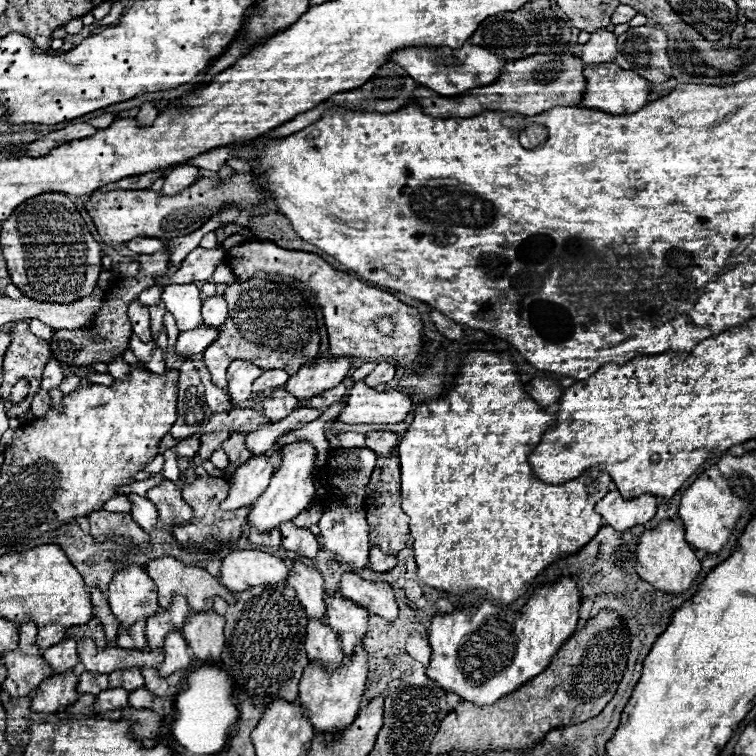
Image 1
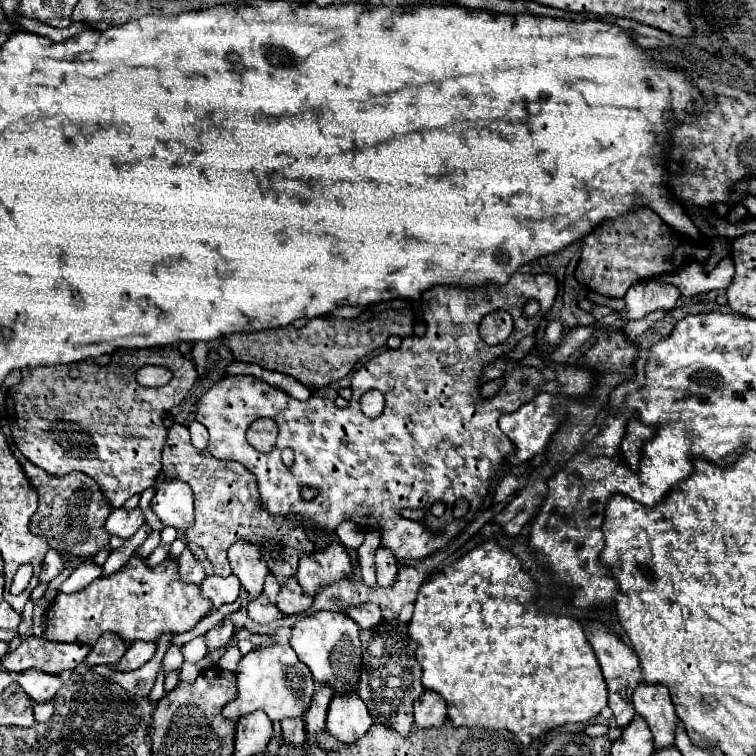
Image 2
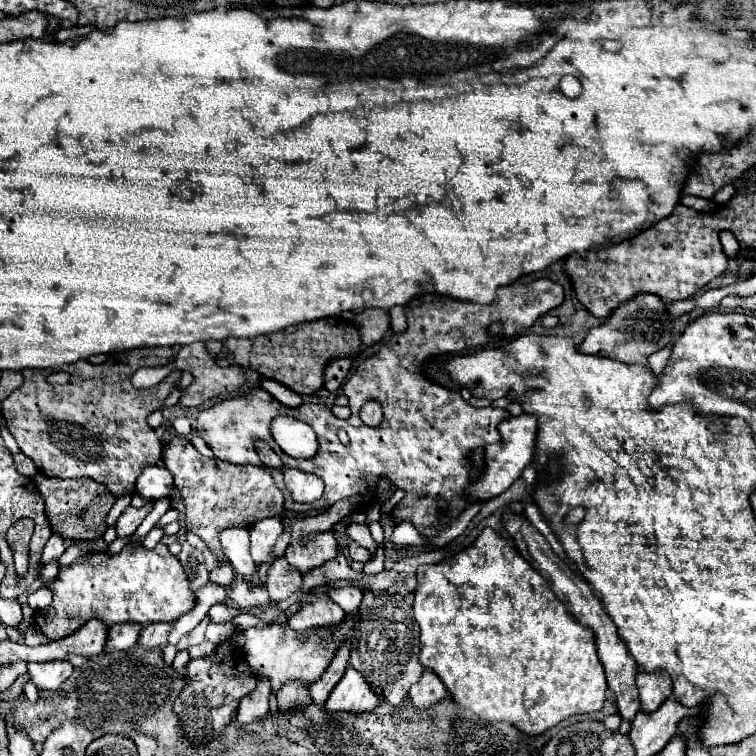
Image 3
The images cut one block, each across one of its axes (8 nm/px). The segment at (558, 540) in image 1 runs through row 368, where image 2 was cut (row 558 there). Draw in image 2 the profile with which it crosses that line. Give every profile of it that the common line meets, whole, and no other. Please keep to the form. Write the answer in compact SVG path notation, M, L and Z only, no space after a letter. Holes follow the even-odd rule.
M488 540L488 542L480 544L480 546L476 546L472 552L462 556L454 564L450 564L444 570L432 574L422 584L422 588L418 590L418 598L416 598L416 604L414 604L414 616L410 620L408 634L412 636L412 640L418 642L416 656L418 656L418 662L422 664L422 684L424 684L424 688L430 688L430 690L438 692L446 700L446 704L448 704L448 718L452 720L454 726L482 726L482 728L492 728L492 730L504 728L504 730L510 730L512 734L516 734L524 746L528 746L544 730L548 732L552 728L558 728L558 726L564 726L564 724L570 724L570 722L586 722L586 720L598 716L600 710L608 704L606 682L604 682L600 664L598 664L598 660L594 656L594 650L592 650L592 646L586 640L582 624L578 620L570 618L570 616L554 616L554 614L540 612L536 608L536 602L534 602L536 596L538 596L536 582L520 568L516 556L510 550L506 550L506 548L500 548L496 544L496 540ZM518 600L530 600L528 614L534 614L534 626L520 626L518 624L518 610L526 610Z

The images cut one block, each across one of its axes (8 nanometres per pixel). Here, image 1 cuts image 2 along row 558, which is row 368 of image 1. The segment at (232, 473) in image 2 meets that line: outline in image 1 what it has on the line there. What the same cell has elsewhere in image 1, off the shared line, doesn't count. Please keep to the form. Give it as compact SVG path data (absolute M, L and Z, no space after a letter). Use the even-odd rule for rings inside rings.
M256 276L250 280L234 280L228 284L224 298L226 300L242 300L244 292L244 302L242 310L230 310L226 326L222 324L218 328L218 338L210 348L204 352L204 364L208 366L212 374L212 382L218 388L226 388L226 368L232 360L248 360L264 370L286 370L290 376L300 370L302 364L308 360L314 360L320 350L320 334L316 330L318 322L318 306L308 302L306 294L300 288L294 288L292 284L278 284L278 282L268 282L266 288L266 304L258 292L252 290L254 284L262 284L264 276Z

